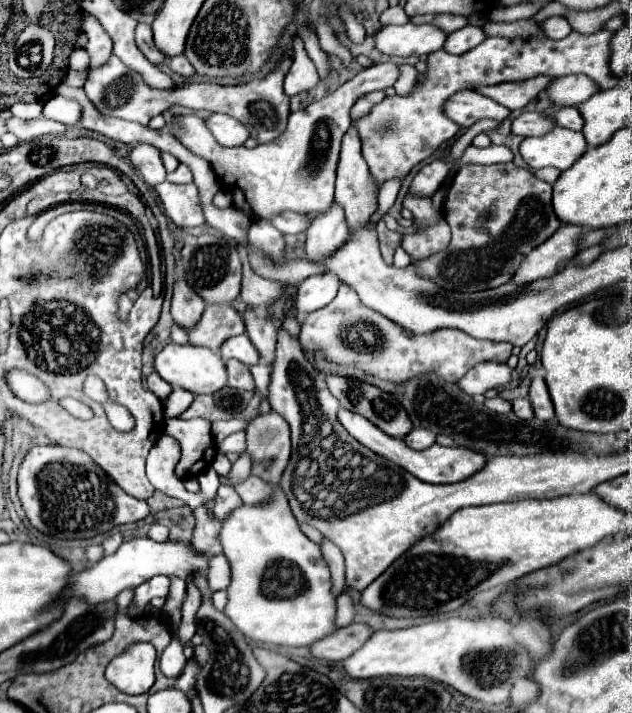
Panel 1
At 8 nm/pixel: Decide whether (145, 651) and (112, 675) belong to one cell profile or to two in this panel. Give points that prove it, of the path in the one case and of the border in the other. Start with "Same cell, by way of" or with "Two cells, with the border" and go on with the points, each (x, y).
Same cell, by way of (148, 660)

